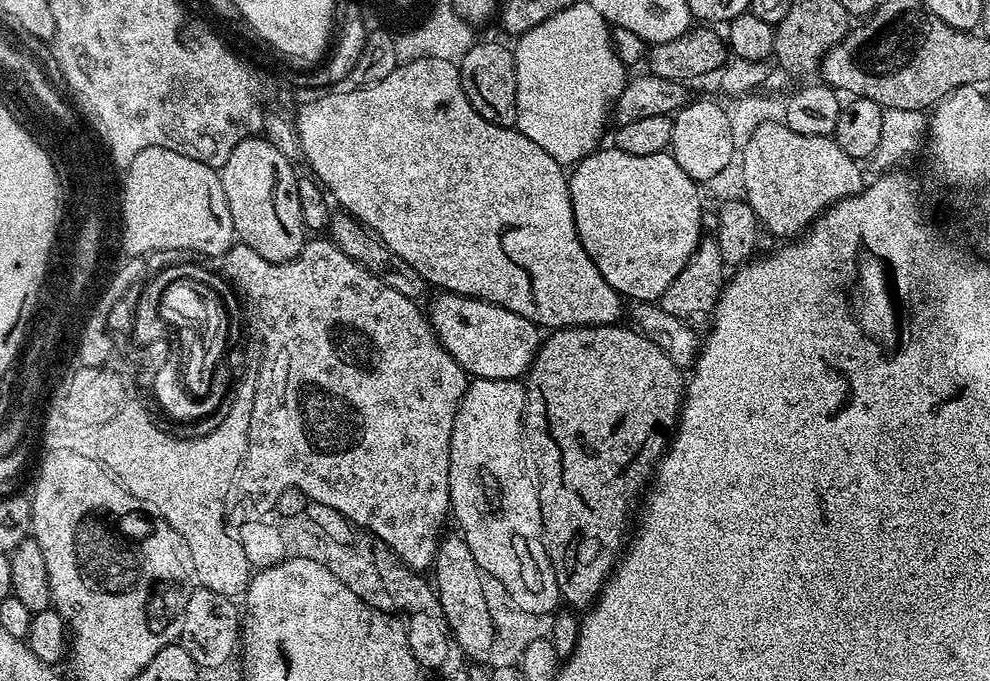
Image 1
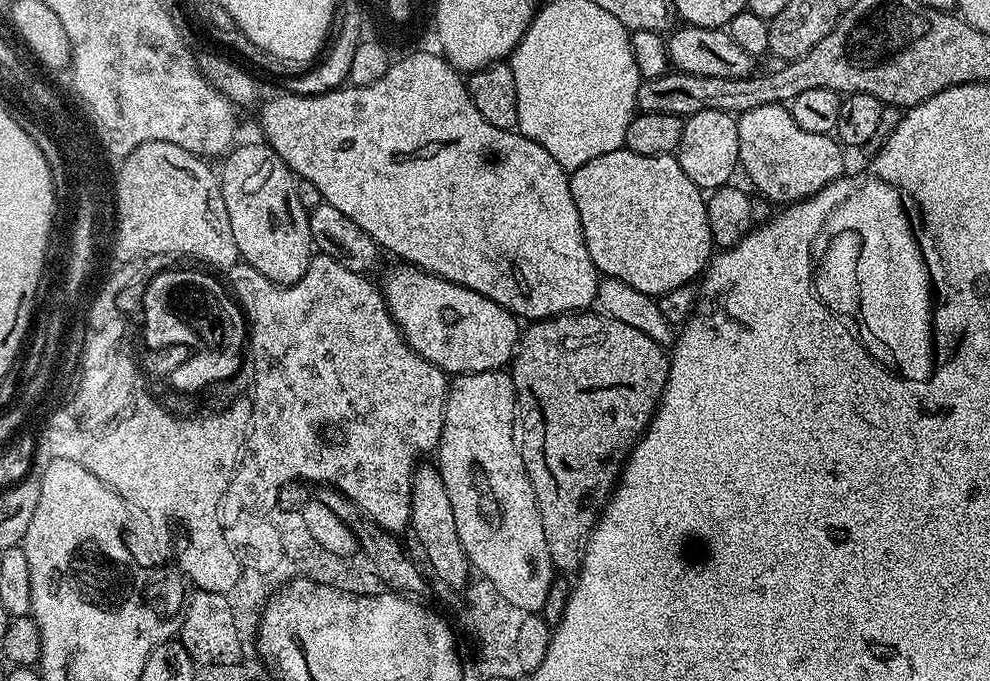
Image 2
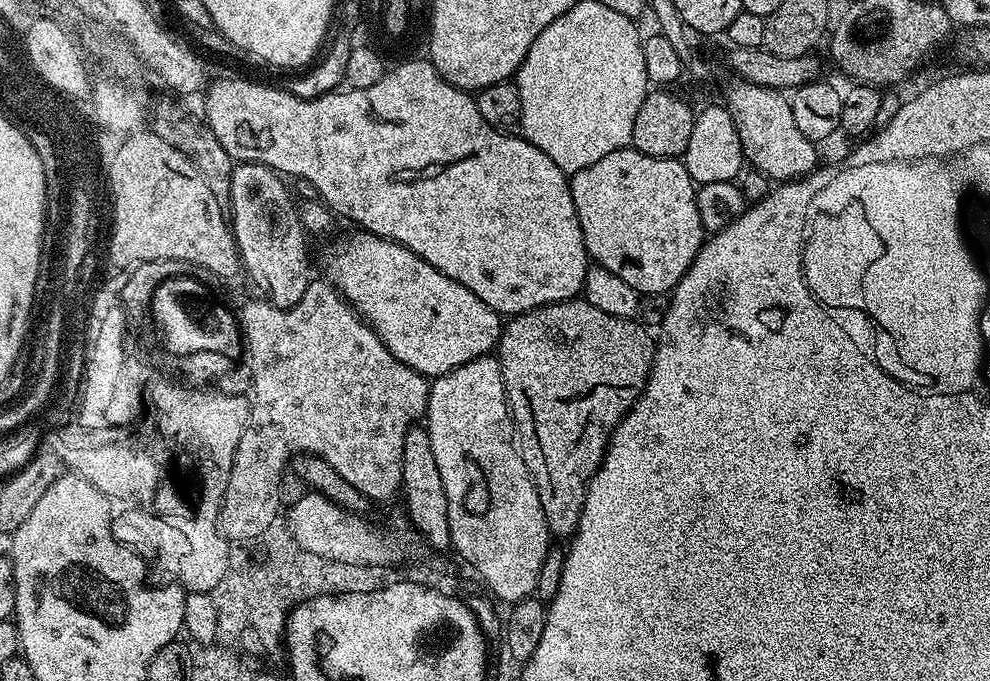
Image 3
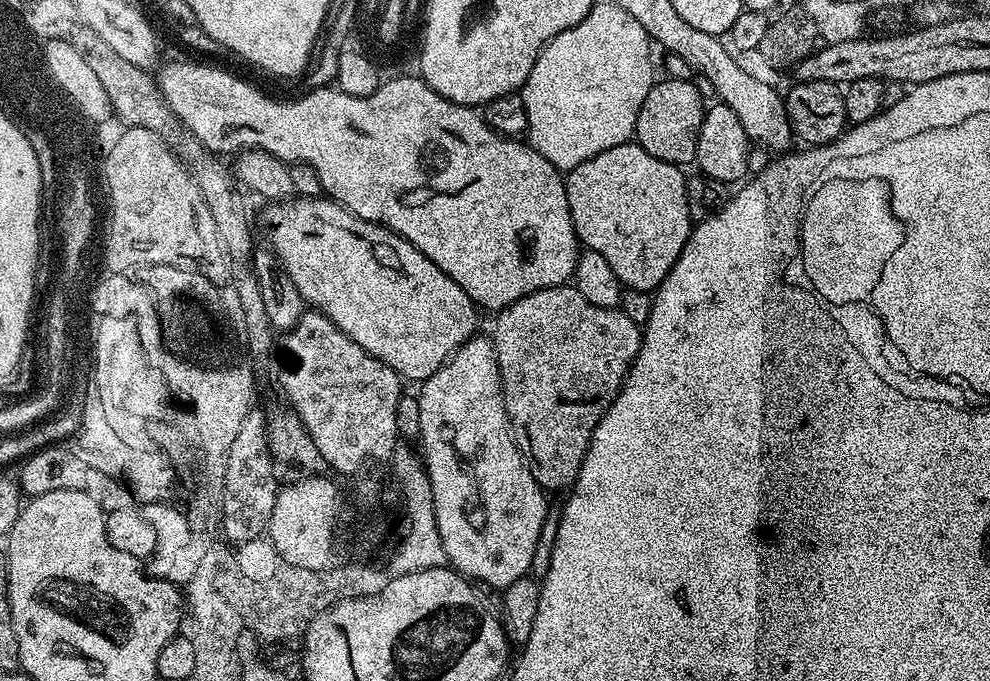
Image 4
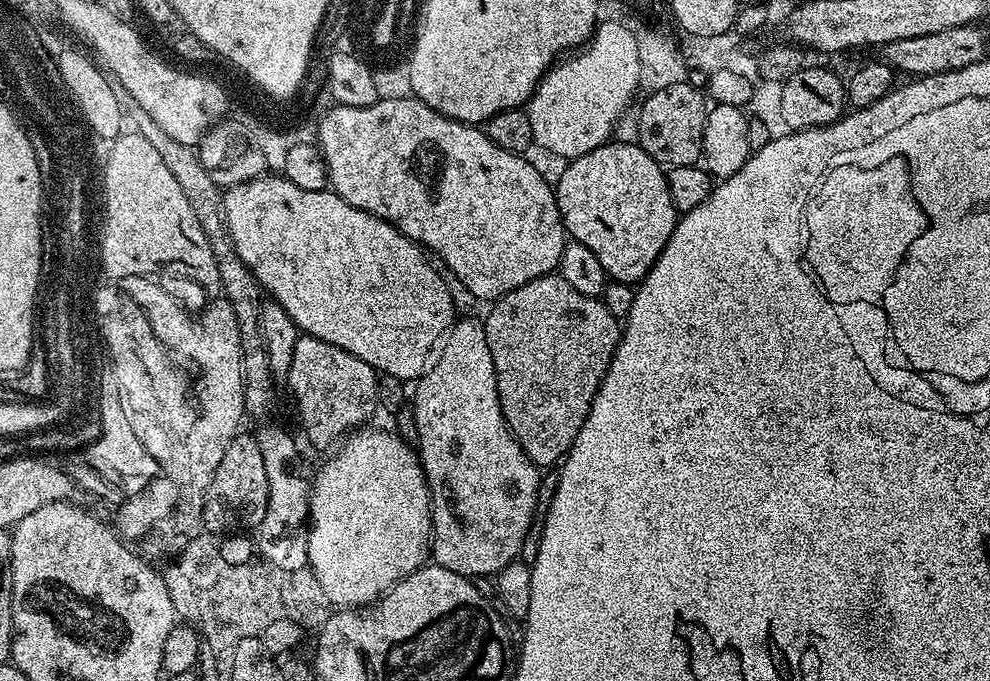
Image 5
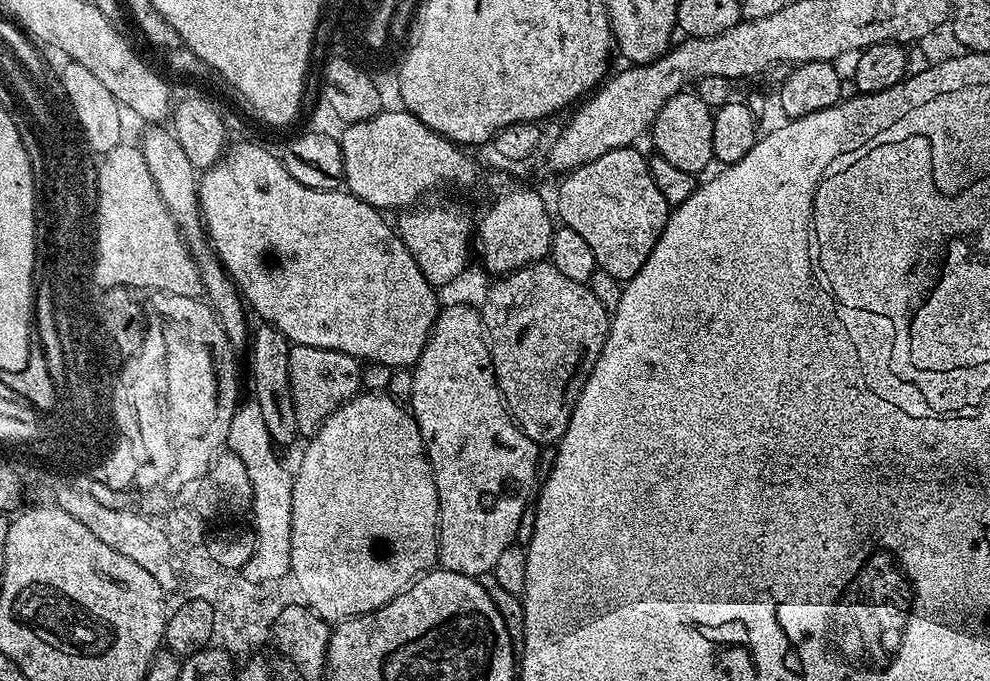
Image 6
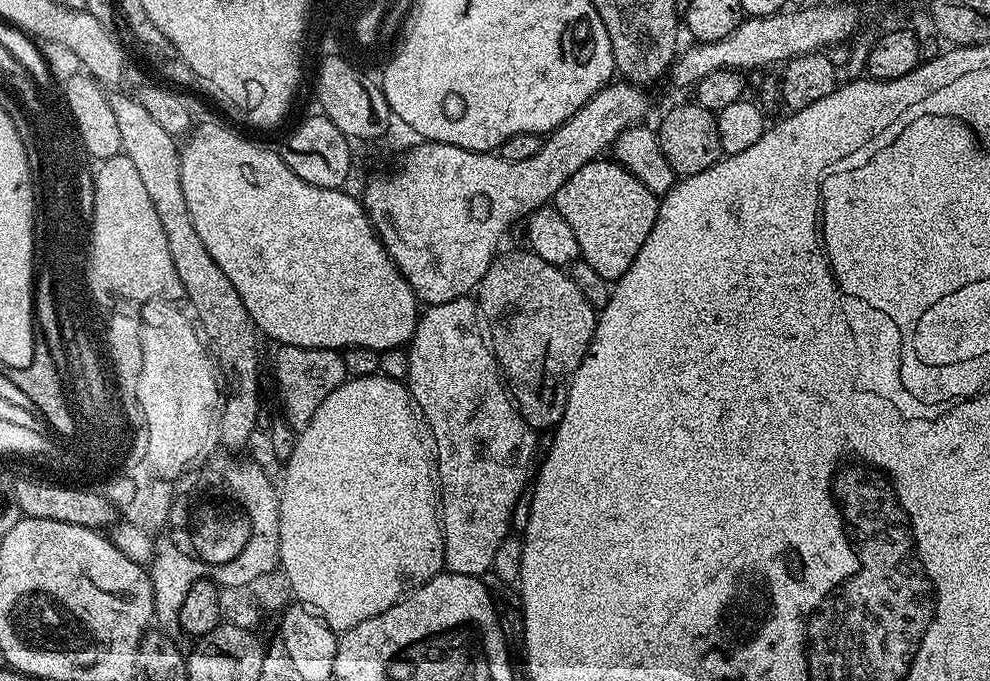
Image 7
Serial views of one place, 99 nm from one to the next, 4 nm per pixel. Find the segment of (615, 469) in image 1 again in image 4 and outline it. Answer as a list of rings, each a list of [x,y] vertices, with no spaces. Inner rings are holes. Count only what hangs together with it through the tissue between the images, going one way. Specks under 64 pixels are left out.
[[[559,284],[546,290],[534,290],[534,294],[526,294],[522,298],[518,298],[518,302],[499,309],[495,316],[496,325],[493,326],[492,332],[490,331],[490,339],[496,351],[500,385],[504,391],[504,405],[515,442],[520,448],[520,453],[528,461],[528,468],[540,483],[541,488],[549,493],[556,492],[559,488],[571,489],[601,414],[612,405],[612,400],[620,393],[620,387],[624,385],[624,379],[628,377],[628,372],[632,369],[632,363],[640,349],[641,325],[630,322],[630,318],[626,318],[626,314],[619,308],[603,308],[602,306],[594,306],[594,302],[586,302],[586,298],[582,298],[582,294],[578,294],[576,287],[568,284]]]

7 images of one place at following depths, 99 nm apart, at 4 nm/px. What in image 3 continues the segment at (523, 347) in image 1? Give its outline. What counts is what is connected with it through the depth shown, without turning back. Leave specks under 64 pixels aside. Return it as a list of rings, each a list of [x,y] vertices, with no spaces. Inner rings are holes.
[[[353,231],[349,240],[340,240],[333,246],[332,252],[324,256],[324,272],[328,283],[340,291],[340,295],[355,308],[360,319],[370,325],[374,334],[410,370],[419,376],[435,378],[470,362],[479,356],[487,356],[499,345],[502,331],[502,317],[495,312],[478,294],[466,290],[454,278],[446,278],[434,266],[430,266],[418,254],[406,246],[395,244],[373,232]]]

